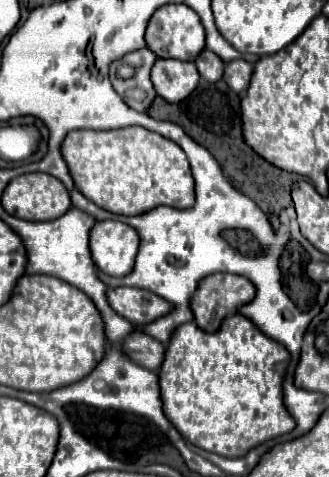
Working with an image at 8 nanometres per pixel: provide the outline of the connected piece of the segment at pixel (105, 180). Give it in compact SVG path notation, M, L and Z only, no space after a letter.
M126 127L116 131L70 131L62 143L62 155L76 187L106 211L142 215L160 205L188 209L196 203L194 177L182 147L144 127Z

